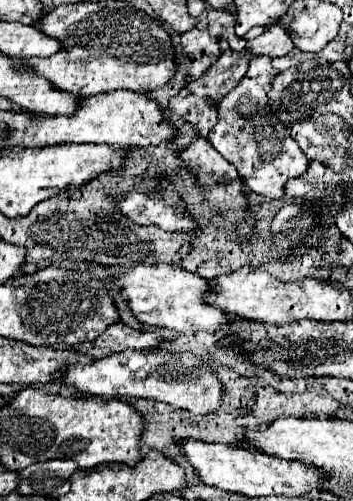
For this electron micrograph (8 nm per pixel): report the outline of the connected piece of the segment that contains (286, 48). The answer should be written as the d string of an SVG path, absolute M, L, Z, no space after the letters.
M272 24L266 28L266 32L254 40L250 40L248 48L254 54L266 54L270 58L274 56L284 56L288 54L294 44L292 44L292 36L288 36L288 32L284 32L280 28L280 24Z

